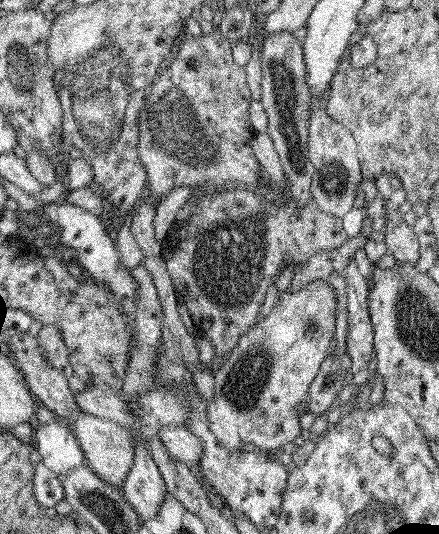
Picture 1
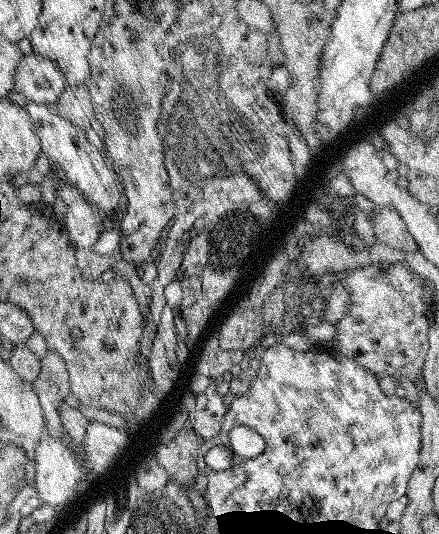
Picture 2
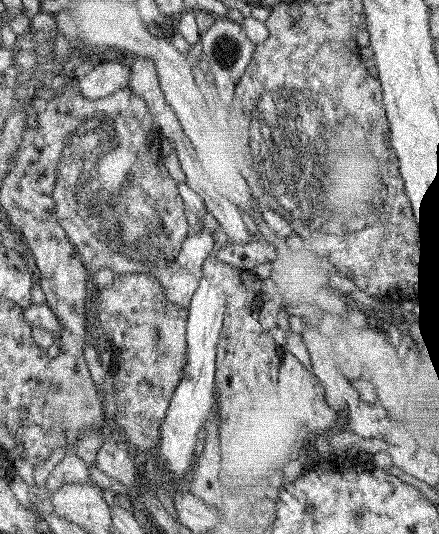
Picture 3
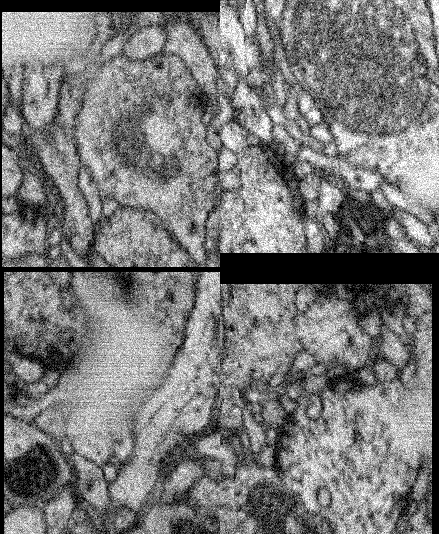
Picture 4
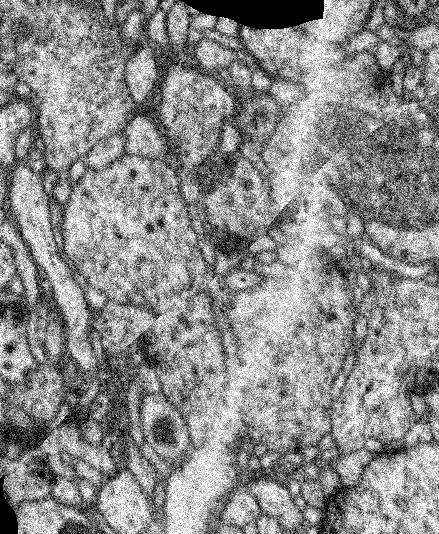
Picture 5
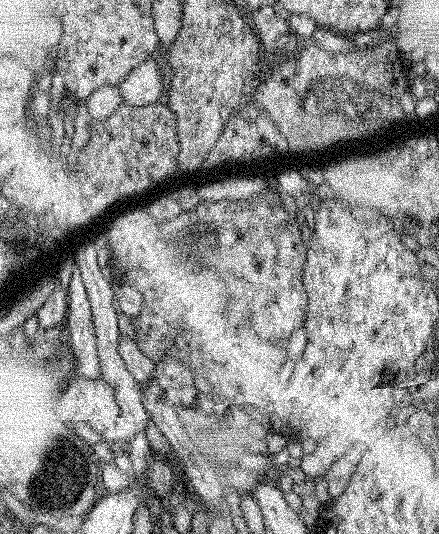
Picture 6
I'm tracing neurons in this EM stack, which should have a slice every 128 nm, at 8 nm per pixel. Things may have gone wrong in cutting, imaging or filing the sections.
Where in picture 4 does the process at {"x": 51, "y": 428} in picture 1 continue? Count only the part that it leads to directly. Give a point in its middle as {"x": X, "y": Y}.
{"x": 23, "y": 532}

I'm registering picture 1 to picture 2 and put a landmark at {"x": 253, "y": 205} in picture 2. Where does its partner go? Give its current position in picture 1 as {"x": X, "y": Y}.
{"x": 236, "y": 228}

